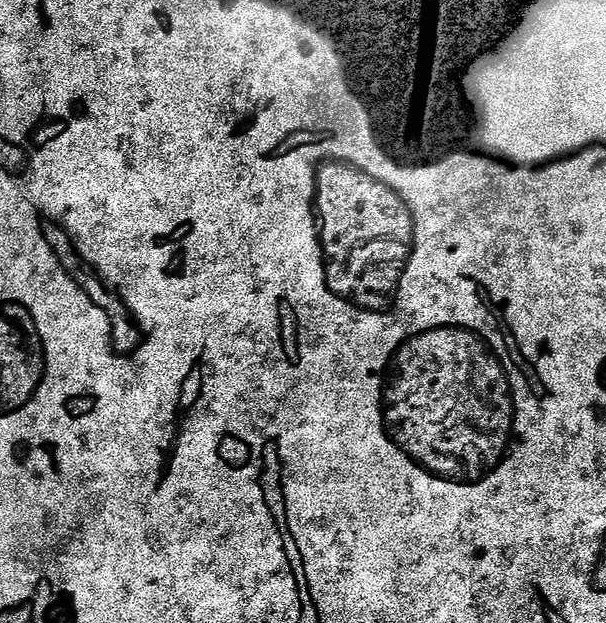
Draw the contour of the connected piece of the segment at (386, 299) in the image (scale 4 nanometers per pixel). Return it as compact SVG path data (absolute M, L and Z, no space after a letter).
M320 156L316 164L312 164L312 228L316 228L316 248L320 248L320 272L324 272L324 288L328 288L328 296L332 300L340 300L344 308L352 308L352 312L364 312L364 316L396 316L400 312L400 292L404 292L404 276L412 272L412 260L416 260L416 248L420 248L420 228L416 228L416 208L408 204L408 196L402 196L390 186L370 178L370 174L360 172L352 160L344 160L344 156Z

